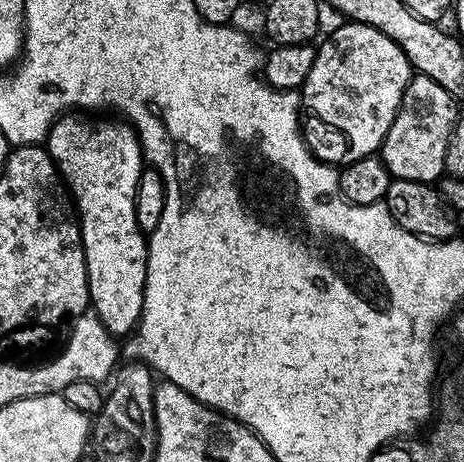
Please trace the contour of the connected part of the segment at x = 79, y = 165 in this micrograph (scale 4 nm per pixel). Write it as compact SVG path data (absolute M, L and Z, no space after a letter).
M66 113L60 119L53 122L53 128L49 130L47 140L47 150L49 156L57 164L57 170L61 173L61 178L65 181L65 186L75 204L78 220L81 224L81 244L85 250L85 264L87 265L87 281L89 282L89 302L92 314L101 319L102 325L114 337L125 335L136 323L142 322L141 310L145 304L145 282L147 281L147 257L149 256L149 245L146 232L139 229L135 221L135 205L137 204L137 186L141 180L143 170L143 152L141 150L140 138L128 122L116 123L113 119L88 119L85 113Z

